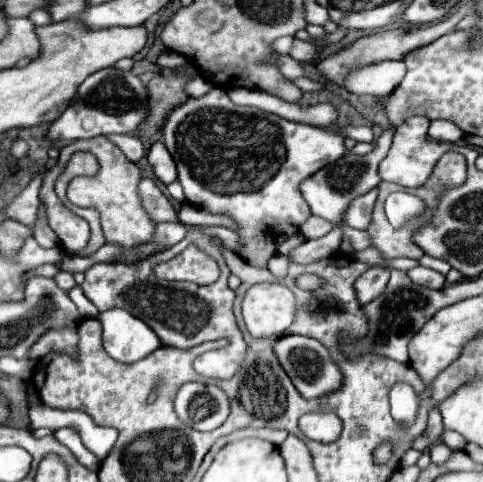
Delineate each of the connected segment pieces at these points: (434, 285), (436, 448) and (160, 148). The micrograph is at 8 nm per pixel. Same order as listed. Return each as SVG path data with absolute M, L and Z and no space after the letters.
M415 267L415 269L409 269L407 271L409 279L417 285L423 285L423 287L431 287L431 289L441 289L445 285L445 277L433 269L427 269L427 267Z
M435 443L435 445L431 445L431 447L429 447L431 461L437 465L445 463L445 459L449 457L449 453L451 453L451 449L449 449L447 445L443 445L443 443Z
M155 141L147 153L149 165L153 167L153 173L157 175L157 179L161 179L165 185L169 185L171 181L177 179L177 171L175 171L175 161L171 157L171 153L167 153L167 147L163 145L163 141Z

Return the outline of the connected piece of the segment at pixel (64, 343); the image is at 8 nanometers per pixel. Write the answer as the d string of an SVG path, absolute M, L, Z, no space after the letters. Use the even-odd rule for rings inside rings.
M57 327L57 329L47 329L37 343L29 351L29 359L39 359L47 355L49 351L65 351L65 353L75 353L77 349L77 329L73 327Z

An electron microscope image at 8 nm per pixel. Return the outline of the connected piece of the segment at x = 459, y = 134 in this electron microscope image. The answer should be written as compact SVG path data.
M443 119L431 121L427 135L431 139L435 139L435 141L453 141L453 143L459 141L459 139L463 139L463 131L455 123L443 121Z

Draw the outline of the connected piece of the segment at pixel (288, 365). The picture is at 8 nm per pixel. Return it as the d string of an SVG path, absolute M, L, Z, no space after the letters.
M285 335L277 341L275 351L277 351L277 357L279 357L283 369L287 371L287 375L291 377L293 385L297 387L297 391L301 393L303 399L319 399L323 395L331 395L341 389L343 373L341 373L339 365L333 361L327 347L321 345L321 341L315 341L315 339L303 337L303 335Z

